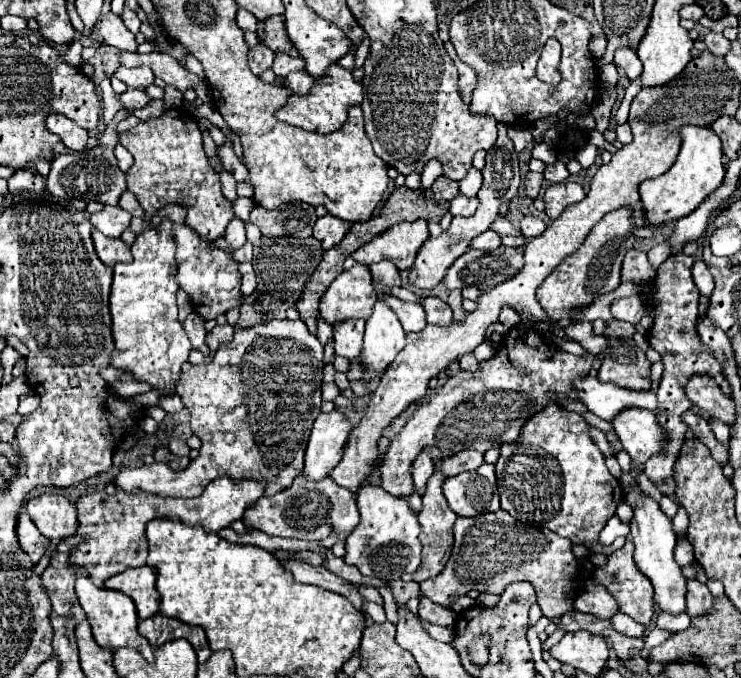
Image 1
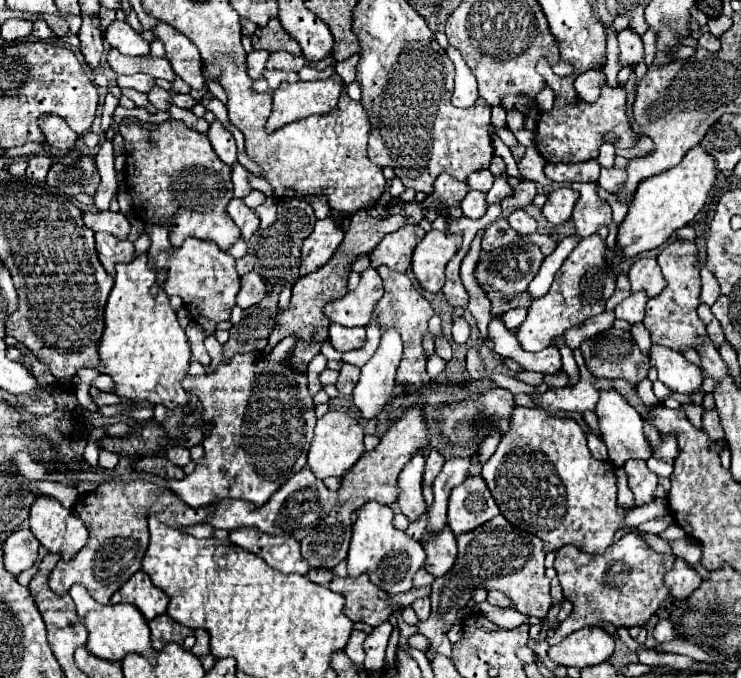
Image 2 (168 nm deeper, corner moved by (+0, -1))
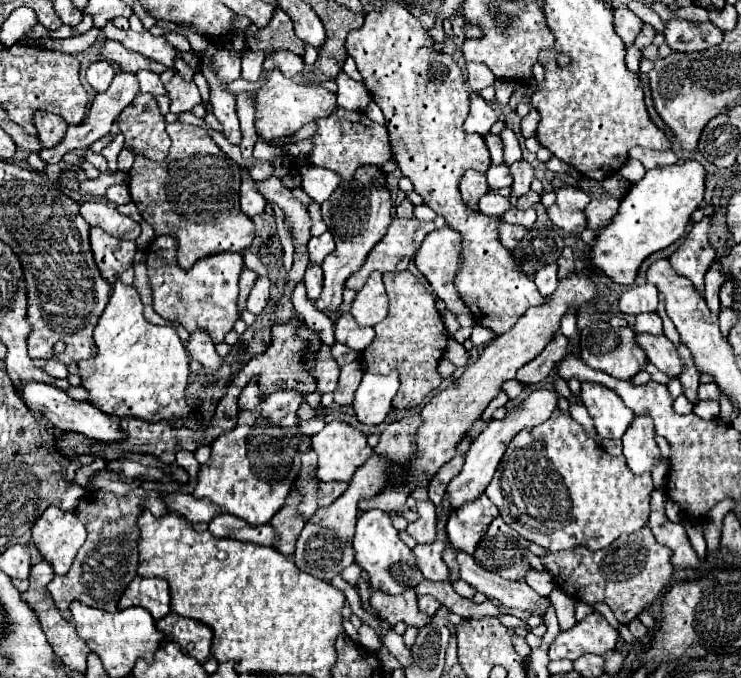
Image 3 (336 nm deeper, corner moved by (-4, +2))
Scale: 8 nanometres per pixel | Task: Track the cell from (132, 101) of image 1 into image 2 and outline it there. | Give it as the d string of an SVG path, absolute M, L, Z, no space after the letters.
M157 85L147 93L147 97L149 97L149 101L157 107L157 109L161 109L161 111L169 111L169 107L171 107L171 97L175 95L175 91L171 89L171 91L163 91L163 89L159 89Z

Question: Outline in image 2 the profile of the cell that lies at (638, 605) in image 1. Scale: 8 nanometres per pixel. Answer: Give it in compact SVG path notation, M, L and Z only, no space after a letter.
M635 531L625 533L603 555L589 555L573 545L559 549L553 567L563 587L565 599L573 603L573 613L557 625L555 635L549 637L547 643L555 645L565 639L565 635L585 625L601 625L603 621L613 623L615 627L645 625L659 609L659 605L669 597L669 589L663 583L663 577L673 567L673 563L673 553L653 551L645 543L645 537Z

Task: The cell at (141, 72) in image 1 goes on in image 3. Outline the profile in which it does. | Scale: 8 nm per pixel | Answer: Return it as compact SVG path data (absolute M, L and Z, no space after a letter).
M139 70L137 72L137 80L139 80L139 94L153 94L153 96L165 94L163 82L161 82L161 78L155 72Z

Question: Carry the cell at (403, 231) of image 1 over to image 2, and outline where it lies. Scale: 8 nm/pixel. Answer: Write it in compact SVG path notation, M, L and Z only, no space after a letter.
M403 225L401 229L383 237L383 241L367 255L353 263L355 273L363 273L367 267L387 265L393 271L407 271L411 265L411 253L415 245L425 237L425 231L419 225Z

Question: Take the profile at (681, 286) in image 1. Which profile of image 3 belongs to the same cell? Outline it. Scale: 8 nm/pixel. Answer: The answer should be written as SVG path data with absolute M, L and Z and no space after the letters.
M703 218L701 222L693 224L683 244L669 256L673 270L691 280L691 284L701 296L703 296L703 276L715 260L715 250L707 240L707 230L709 218Z

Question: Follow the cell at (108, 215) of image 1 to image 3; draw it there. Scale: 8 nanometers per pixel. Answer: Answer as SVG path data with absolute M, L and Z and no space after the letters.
M89 200L89 202L81 204L79 212L87 220L89 226L99 226L99 228L103 228L107 234L111 234L115 238L135 240L139 236L139 232L141 232L137 222L133 222L129 216L121 214L113 204L107 204L107 202Z

